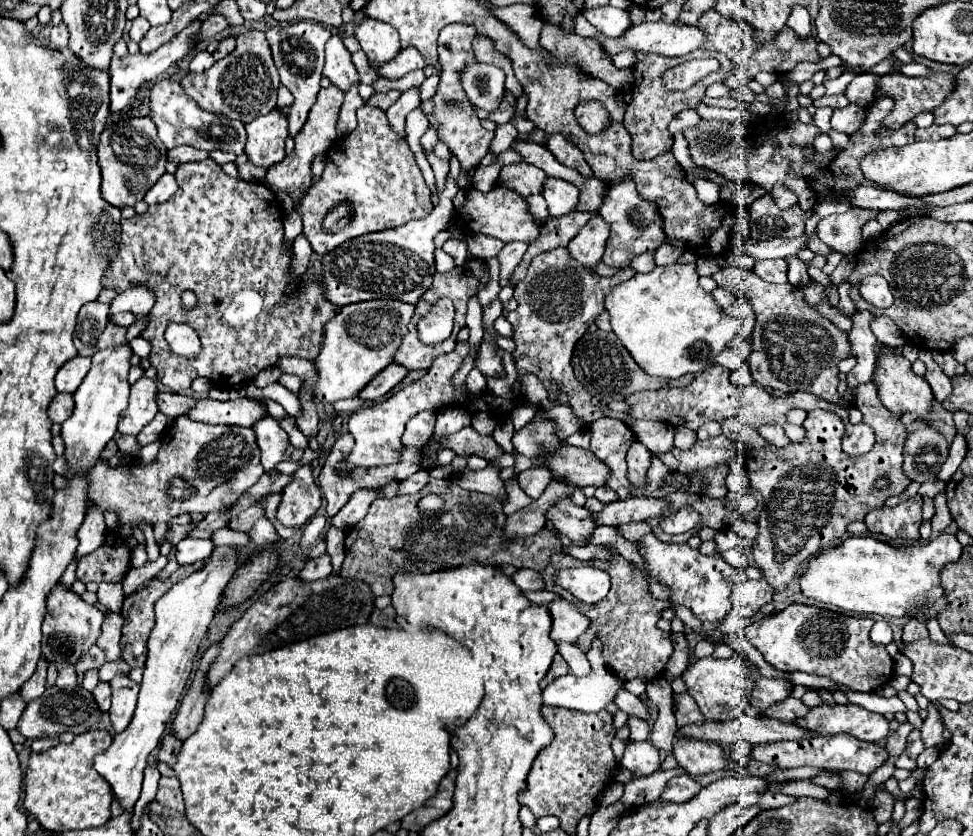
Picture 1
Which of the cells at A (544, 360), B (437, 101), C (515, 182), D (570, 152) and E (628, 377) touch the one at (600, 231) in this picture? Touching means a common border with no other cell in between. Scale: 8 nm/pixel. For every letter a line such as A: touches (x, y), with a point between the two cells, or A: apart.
A: touches (576, 261)
B: apart
C: apart
D: apart
E: apart

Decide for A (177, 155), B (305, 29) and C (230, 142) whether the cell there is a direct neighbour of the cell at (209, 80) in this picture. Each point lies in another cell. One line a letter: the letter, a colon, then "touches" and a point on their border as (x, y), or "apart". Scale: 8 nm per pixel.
A: apart
B: touches (273, 57)
C: touches (207, 110)

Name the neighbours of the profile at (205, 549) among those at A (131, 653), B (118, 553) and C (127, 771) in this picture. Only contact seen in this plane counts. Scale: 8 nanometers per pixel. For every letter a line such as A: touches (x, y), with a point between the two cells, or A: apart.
A: touches (191, 563)
B: apart
C: touches (210, 554)

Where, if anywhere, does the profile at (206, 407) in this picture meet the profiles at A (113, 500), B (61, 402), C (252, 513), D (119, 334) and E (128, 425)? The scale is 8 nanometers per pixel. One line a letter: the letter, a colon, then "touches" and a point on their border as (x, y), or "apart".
A: touches (217, 423)
B: apart
C: apart
D: apart
E: apart

